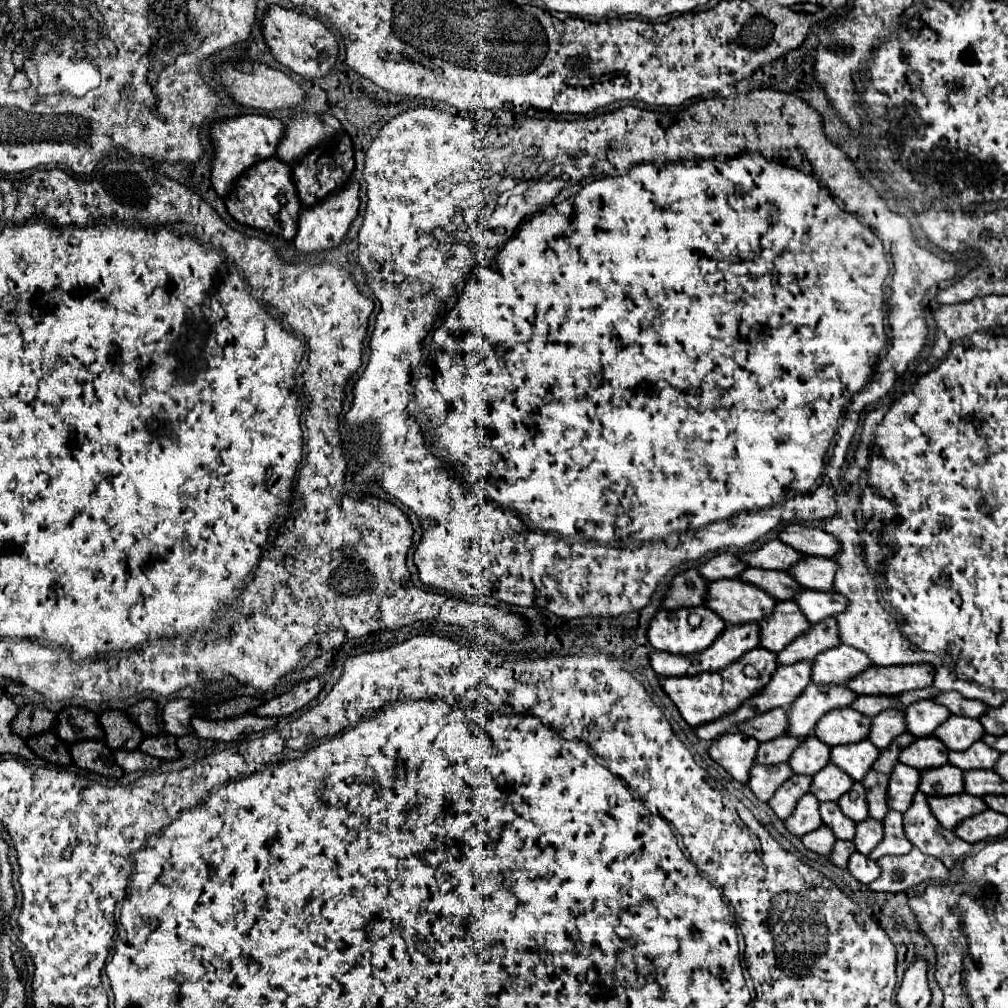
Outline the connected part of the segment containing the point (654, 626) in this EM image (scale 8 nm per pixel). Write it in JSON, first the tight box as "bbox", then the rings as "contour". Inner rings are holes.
{"bbox":[647,605,725,655],"contour":[[[705,605],[701,607],[693,607],[693,609],[675,609],[675,611],[663,611],[659,609],[655,613],[655,617],[649,623],[647,629],[647,639],[651,643],[653,649],[657,651],[669,651],[669,653],[681,653],[681,655],[689,655],[689,653],[699,653],[703,649],[707,649],[717,637],[719,633],[725,629],[725,623],[721,617],[717,617],[713,611],[709,611]],[[689,613],[697,613],[701,617],[701,625],[699,627],[691,627],[687,623],[687,615]]]}

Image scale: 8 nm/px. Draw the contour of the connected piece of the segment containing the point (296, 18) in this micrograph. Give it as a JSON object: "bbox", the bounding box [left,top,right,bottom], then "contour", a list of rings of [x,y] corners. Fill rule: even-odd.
{"bbox":[263,5,337,79],"contour":[[[273,5],[265,17],[263,17],[263,39],[267,47],[271,49],[271,55],[291,69],[293,73],[301,75],[303,79],[323,77],[333,69],[337,61],[337,41],[335,37],[325,29],[325,25],[313,17],[307,17],[303,13],[297,13],[293,9],[285,9],[279,5]]]}

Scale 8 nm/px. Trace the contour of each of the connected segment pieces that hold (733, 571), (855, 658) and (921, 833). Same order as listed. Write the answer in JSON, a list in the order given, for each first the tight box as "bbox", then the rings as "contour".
[{"bbox":[697,553,747,581],"contour":[[[717,553],[711,559],[707,559],[703,565],[699,565],[697,571],[705,575],[705,579],[715,581],[715,579],[727,579],[727,577],[737,577],[747,565],[739,561],[731,553]]]},{"bbox":[811,645,871,685],"contour":[[[837,645],[835,649],[817,655],[813,661],[811,681],[825,685],[843,685],[855,675],[863,673],[867,667],[871,667],[871,661],[863,651],[849,645]]]},{"bbox":[903,791,971,867],"contour":[[[917,791],[909,811],[903,813],[903,829],[907,839],[919,847],[923,853],[933,855],[943,861],[945,867],[953,867],[959,857],[965,857],[971,851],[971,845],[959,839],[953,831],[943,829],[933,817],[927,795]]]}]

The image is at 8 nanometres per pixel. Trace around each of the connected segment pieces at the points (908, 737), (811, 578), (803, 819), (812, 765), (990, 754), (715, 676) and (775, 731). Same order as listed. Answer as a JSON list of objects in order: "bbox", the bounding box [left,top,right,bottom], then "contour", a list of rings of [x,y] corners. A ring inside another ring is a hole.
[{"bbox":[873,733,913,773],"contour":[[[905,733],[905,735],[899,735],[897,739],[893,739],[893,743],[885,749],[885,751],[881,751],[881,755],[877,757],[877,763],[873,763],[873,769],[875,771],[881,771],[881,773],[891,773],[893,771],[893,765],[897,763],[897,755],[909,745],[909,743],[913,743],[913,735],[911,733]]]},{"bbox":[789,557,837,591],"contour":[[[805,557],[801,559],[801,563],[797,563],[797,567],[791,567],[789,571],[793,573],[793,577],[797,577],[797,583],[801,583],[803,589],[833,591],[837,563],[823,557]]]},{"bbox":[783,793,823,837],"contour":[[[807,793],[799,799],[795,811],[783,821],[787,831],[791,835],[797,835],[797,837],[803,837],[805,833],[813,831],[813,829],[819,829],[823,823],[821,823],[821,815],[819,815],[819,801]]]},{"bbox":[789,735,829,775],"contour":[[[807,735],[801,741],[801,747],[797,747],[797,751],[793,751],[793,755],[789,757],[789,767],[797,775],[815,775],[827,763],[829,763],[829,747],[813,735]]]},{"bbox":[949,743,999,771],"contour":[[[973,743],[967,751],[951,751],[949,753],[949,763],[969,771],[969,769],[993,769],[993,765],[999,759],[999,751],[993,751],[993,747],[989,747],[987,743]]]},{"bbox":[659,647,777,727],"contour":[[[757,647],[757,649],[749,651],[747,655],[743,655],[741,659],[737,659],[735,663],[721,669],[721,671],[699,673],[699,675],[693,675],[693,677],[659,677],[659,685],[669,695],[669,699],[675,703],[675,707],[679,709],[679,713],[687,721],[687,725],[699,727],[703,723],[709,723],[709,721],[719,719],[723,715],[729,715],[745,699],[749,699],[761,687],[765,687],[769,683],[771,675],[775,673],[775,669],[777,669],[775,657],[777,657],[775,653],[771,653],[771,651],[763,649],[763,647]],[[747,663],[753,665],[759,671],[759,677],[745,677],[743,667]]]},{"bbox":[737,709,787,741],"contour":[[[773,709],[763,715],[755,715],[753,719],[743,721],[737,729],[757,741],[771,741],[787,731],[787,713],[783,709]]]}]

